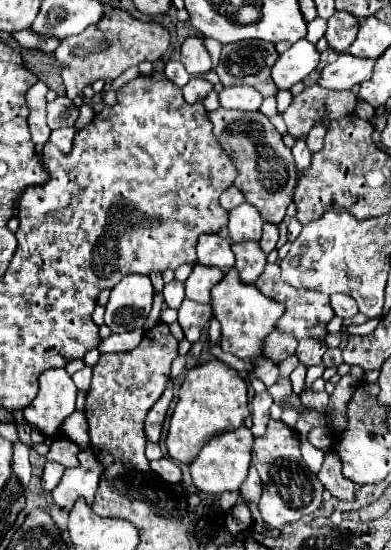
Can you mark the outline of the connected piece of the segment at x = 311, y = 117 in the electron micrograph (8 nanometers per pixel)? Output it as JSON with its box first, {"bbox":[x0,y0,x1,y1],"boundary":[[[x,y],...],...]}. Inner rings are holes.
{"bbox":[282,85,358,137],"boundary":[[[314,85],[296,95],[282,117],[292,137],[306,137],[316,123],[352,115],[356,111],[356,103],[358,97],[354,91],[334,91]]]}

